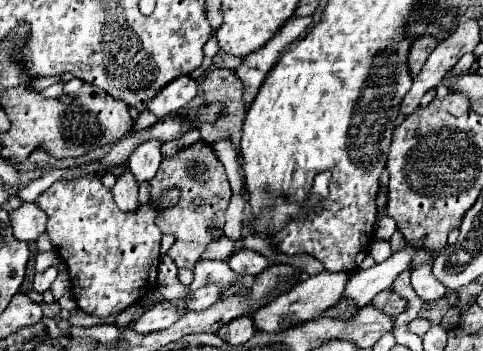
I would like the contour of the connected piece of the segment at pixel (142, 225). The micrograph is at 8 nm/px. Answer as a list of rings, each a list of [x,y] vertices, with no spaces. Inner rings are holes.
[[[85,175],[71,181],[57,181],[53,183],[35,203],[39,203],[41,209],[45,209],[49,221],[47,221],[47,233],[59,253],[59,257],[65,261],[69,275],[71,275],[71,293],[81,311],[93,317],[107,319],[111,315],[119,315],[127,307],[135,305],[145,297],[149,291],[157,287],[157,267],[159,267],[159,243],[161,243],[161,231],[155,225],[155,217],[163,213],[165,209],[177,205],[181,199],[181,189],[173,187],[167,189],[157,203],[147,203],[139,207],[137,211],[123,213],[117,211],[117,205],[113,203],[111,191],[105,189],[97,175]]]

